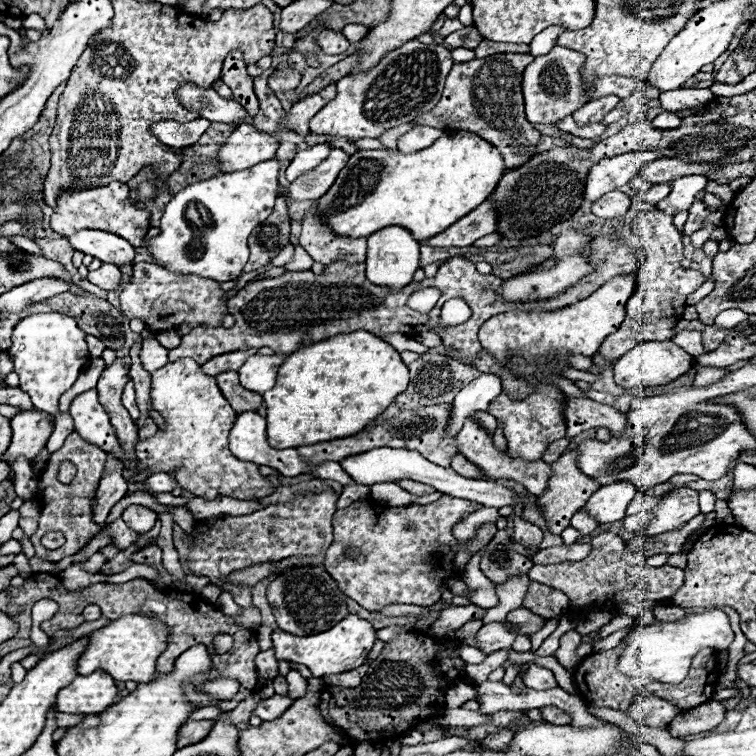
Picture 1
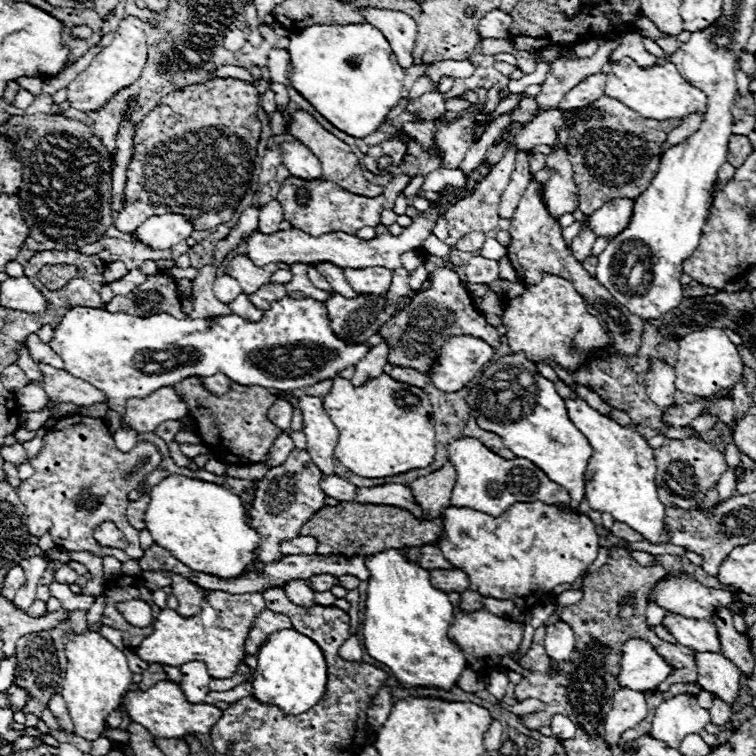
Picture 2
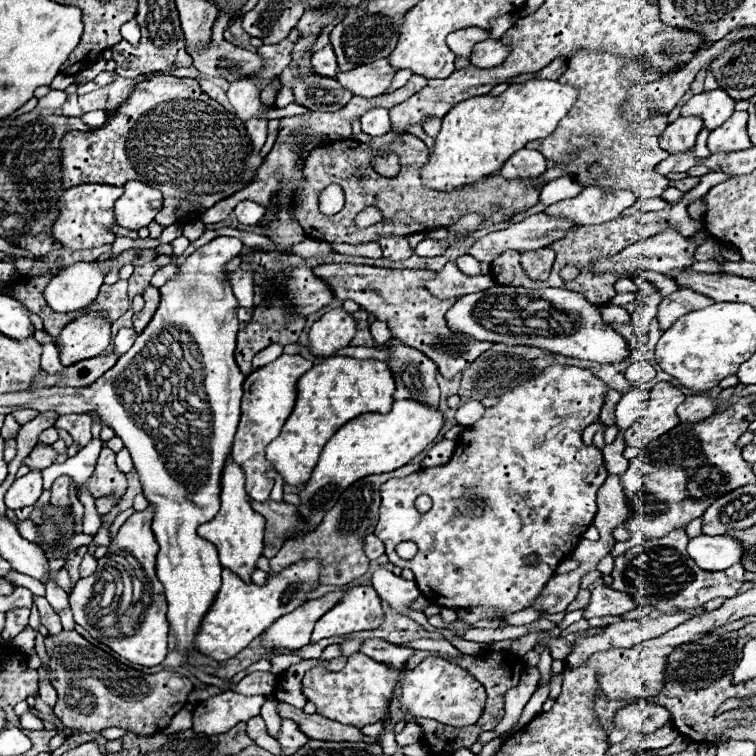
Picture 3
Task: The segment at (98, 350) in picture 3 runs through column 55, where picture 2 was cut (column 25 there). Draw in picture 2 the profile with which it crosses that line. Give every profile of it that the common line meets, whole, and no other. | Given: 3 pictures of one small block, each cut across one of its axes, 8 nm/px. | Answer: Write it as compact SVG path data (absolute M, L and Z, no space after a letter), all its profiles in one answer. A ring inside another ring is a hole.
M28 334L26 336L26 340L24 340L24 344L28 346L28 350L30 350L30 354L32 354L32 358L34 360L38 360L38 364L40 362L44 362L44 364L50 364L52 368L64 368L64 362L62 362L62 358L46 344L46 342L42 342L36 334Z

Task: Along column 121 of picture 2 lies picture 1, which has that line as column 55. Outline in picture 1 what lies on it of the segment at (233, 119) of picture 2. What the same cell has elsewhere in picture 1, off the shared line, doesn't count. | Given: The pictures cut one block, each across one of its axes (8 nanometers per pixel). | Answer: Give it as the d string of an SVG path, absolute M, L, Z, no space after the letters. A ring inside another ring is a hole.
M112 182L104 188L64 192L64 196L58 198L58 208L50 220L50 226L60 236L72 236L78 230L104 230L126 238L132 246L142 246L150 226L150 212L134 208L128 200L128 194L130 190L124 182Z

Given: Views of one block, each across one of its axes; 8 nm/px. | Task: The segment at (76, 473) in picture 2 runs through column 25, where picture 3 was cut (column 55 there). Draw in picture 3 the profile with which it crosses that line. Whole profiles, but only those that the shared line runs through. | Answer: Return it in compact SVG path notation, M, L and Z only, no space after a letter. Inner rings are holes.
M60 476L52 484L52 498L50 498L50 502L56 504L56 506L72 506L72 502L70 502L70 484L72 484L72 480L68 476Z

